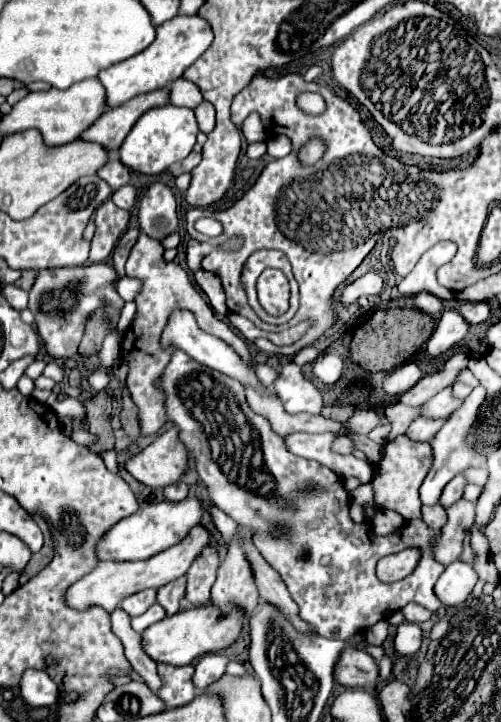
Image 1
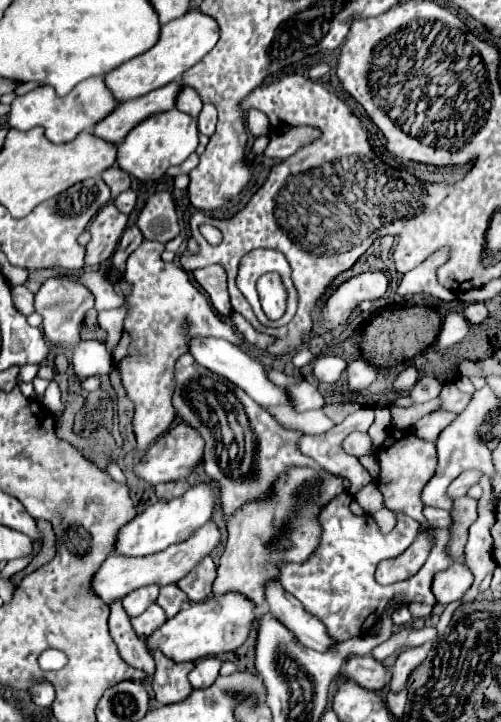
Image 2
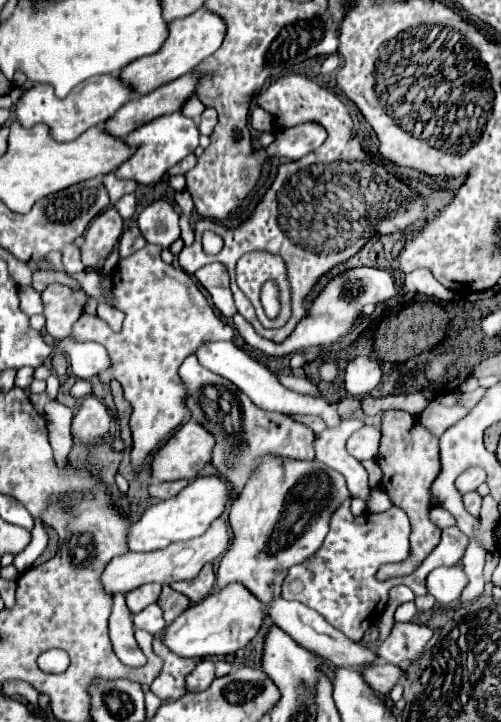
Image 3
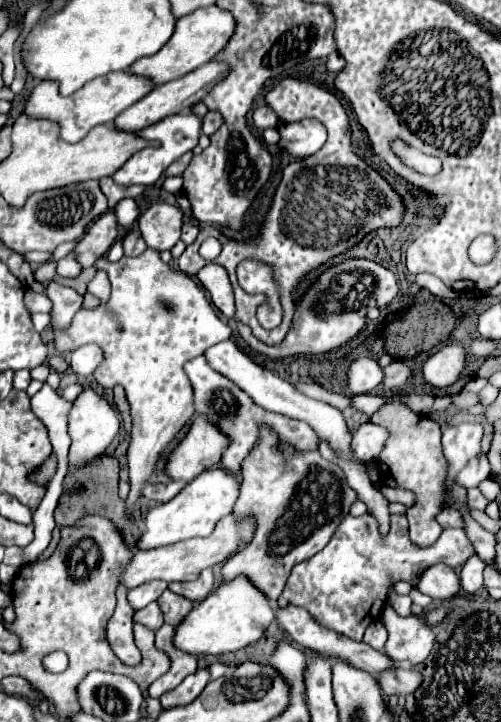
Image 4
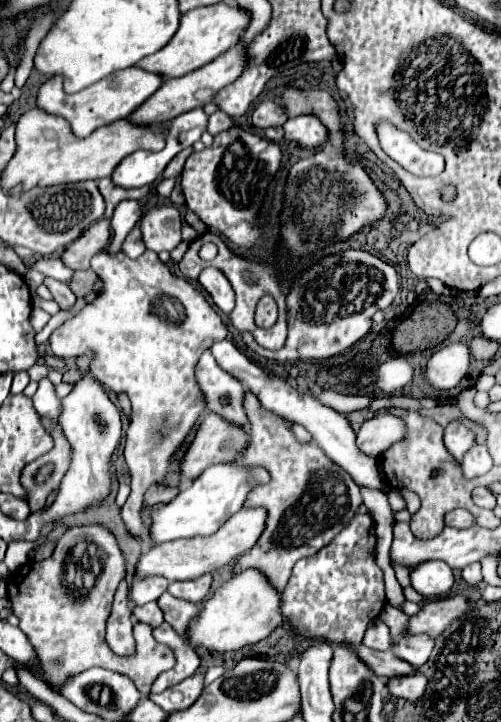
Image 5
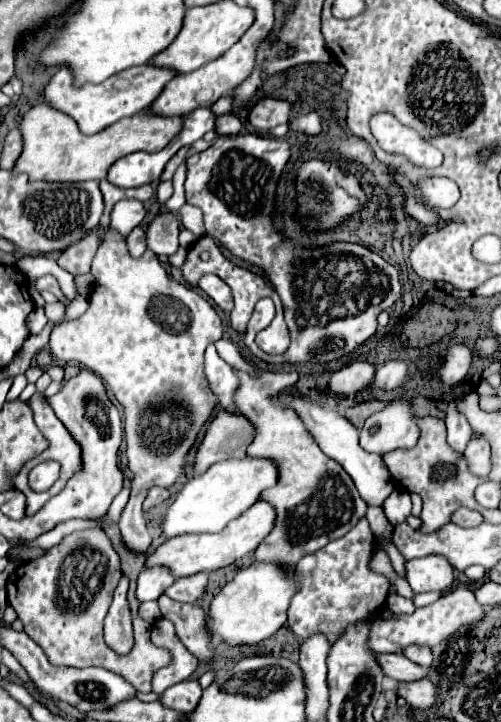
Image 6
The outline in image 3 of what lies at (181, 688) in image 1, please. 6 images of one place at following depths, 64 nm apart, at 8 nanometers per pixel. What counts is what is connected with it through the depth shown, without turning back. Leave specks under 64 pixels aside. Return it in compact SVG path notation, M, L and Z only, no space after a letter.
M162 632L154 636L154 652L164 660L164 668L160 676L150 684L150 690L160 700L178 700L180 696L184 696L184 678L196 668L196 660L168 652L160 636Z

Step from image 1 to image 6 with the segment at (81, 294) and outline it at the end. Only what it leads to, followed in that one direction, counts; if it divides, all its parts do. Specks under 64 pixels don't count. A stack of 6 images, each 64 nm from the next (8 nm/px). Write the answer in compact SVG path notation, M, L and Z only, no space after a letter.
M50 274L38 278L34 286L36 286L38 292L42 292L42 290L50 290L50 292L54 292L58 298L62 298L62 292L60 292L60 286L58 286L58 280L56 280L54 276L50 276Z

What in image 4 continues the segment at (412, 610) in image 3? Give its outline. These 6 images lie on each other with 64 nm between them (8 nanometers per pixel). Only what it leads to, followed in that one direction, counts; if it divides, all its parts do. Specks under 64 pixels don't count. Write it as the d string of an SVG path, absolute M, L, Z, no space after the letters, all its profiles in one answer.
M390 584L390 590L388 590L388 604L390 604L400 616L408 616L408 614L410 614L412 600L410 600L408 596L402 596L402 594L394 592L394 584Z

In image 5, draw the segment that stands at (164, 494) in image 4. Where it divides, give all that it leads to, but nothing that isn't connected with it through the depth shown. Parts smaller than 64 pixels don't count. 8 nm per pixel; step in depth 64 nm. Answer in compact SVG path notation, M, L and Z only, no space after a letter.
M152 486L148 492L146 492L146 498L144 498L144 506L154 506L154 504L166 504L170 502L174 496L178 494L178 488L170 488L170 486Z

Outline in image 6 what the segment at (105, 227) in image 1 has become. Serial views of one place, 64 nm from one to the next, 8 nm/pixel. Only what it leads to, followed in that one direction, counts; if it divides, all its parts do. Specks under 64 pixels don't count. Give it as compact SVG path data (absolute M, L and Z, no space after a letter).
M94 230L90 234L84 236L84 240L68 246L60 256L58 256L58 264L68 270L72 276L78 274L88 274L90 272L90 264L96 256L98 244L102 240L102 232Z

